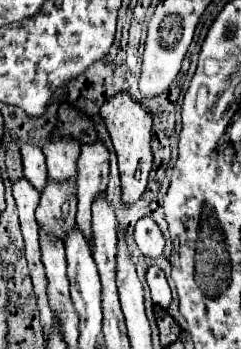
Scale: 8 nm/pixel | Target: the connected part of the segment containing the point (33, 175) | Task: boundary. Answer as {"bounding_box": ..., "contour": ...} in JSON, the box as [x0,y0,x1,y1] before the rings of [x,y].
{"bounding_box":[20,143,46,191],"contour":[[[20,143],[22,149],[22,161],[24,161],[24,177],[36,187],[36,191],[42,191],[46,187],[46,157],[40,147],[32,147],[30,143]]]}

